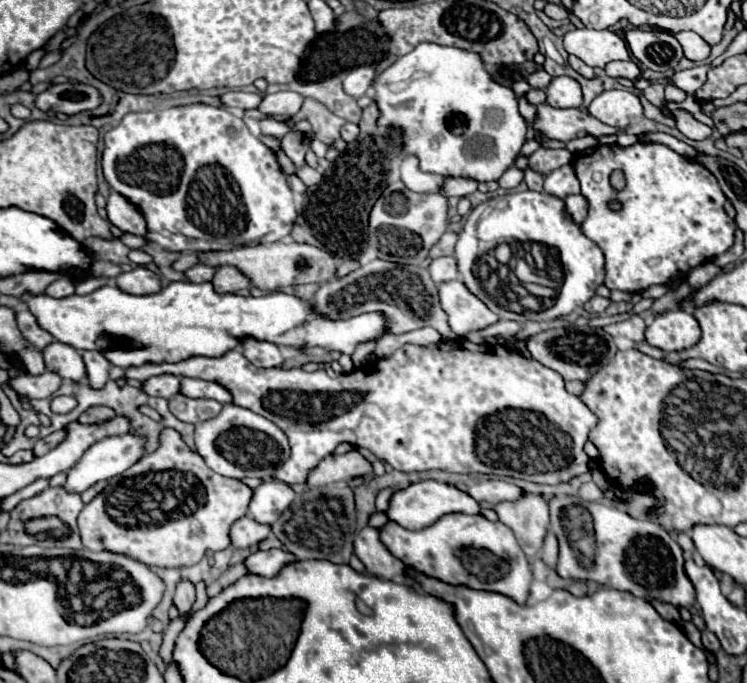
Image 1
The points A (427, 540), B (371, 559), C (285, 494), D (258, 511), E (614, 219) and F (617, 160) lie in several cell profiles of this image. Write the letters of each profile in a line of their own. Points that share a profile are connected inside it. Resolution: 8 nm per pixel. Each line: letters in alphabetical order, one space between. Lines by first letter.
A
B
C D
E F

